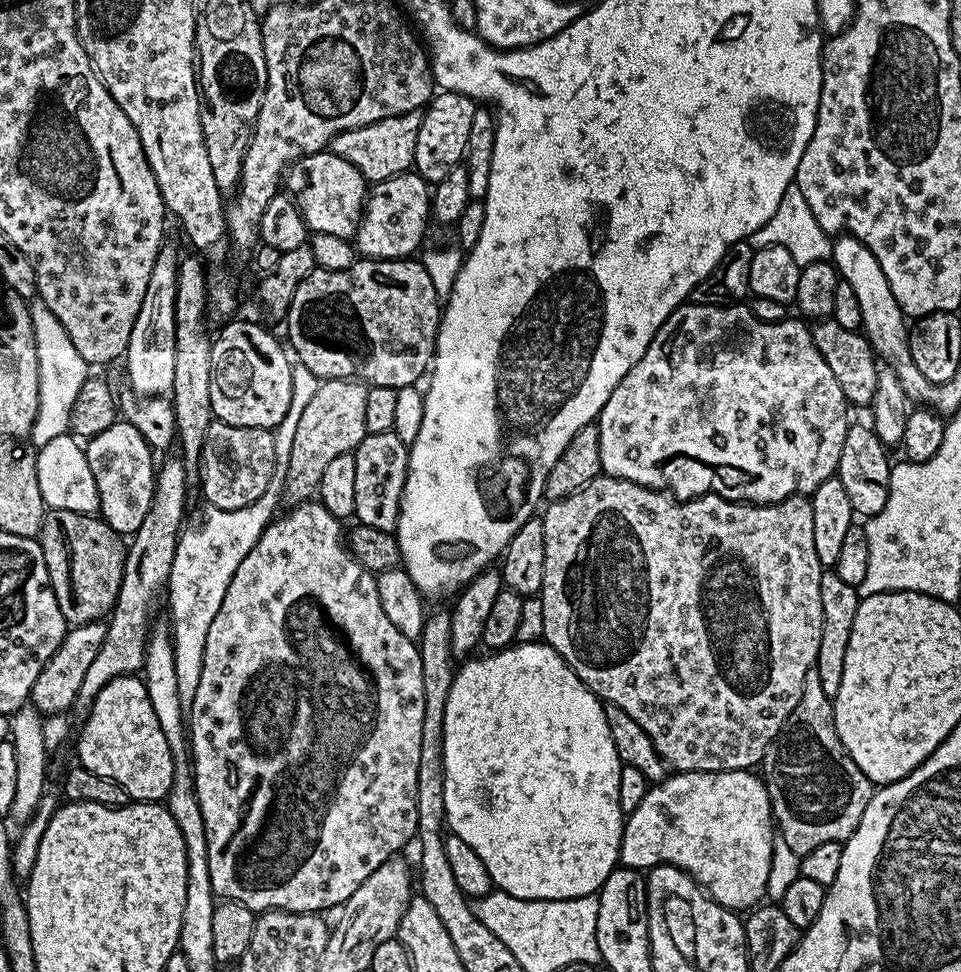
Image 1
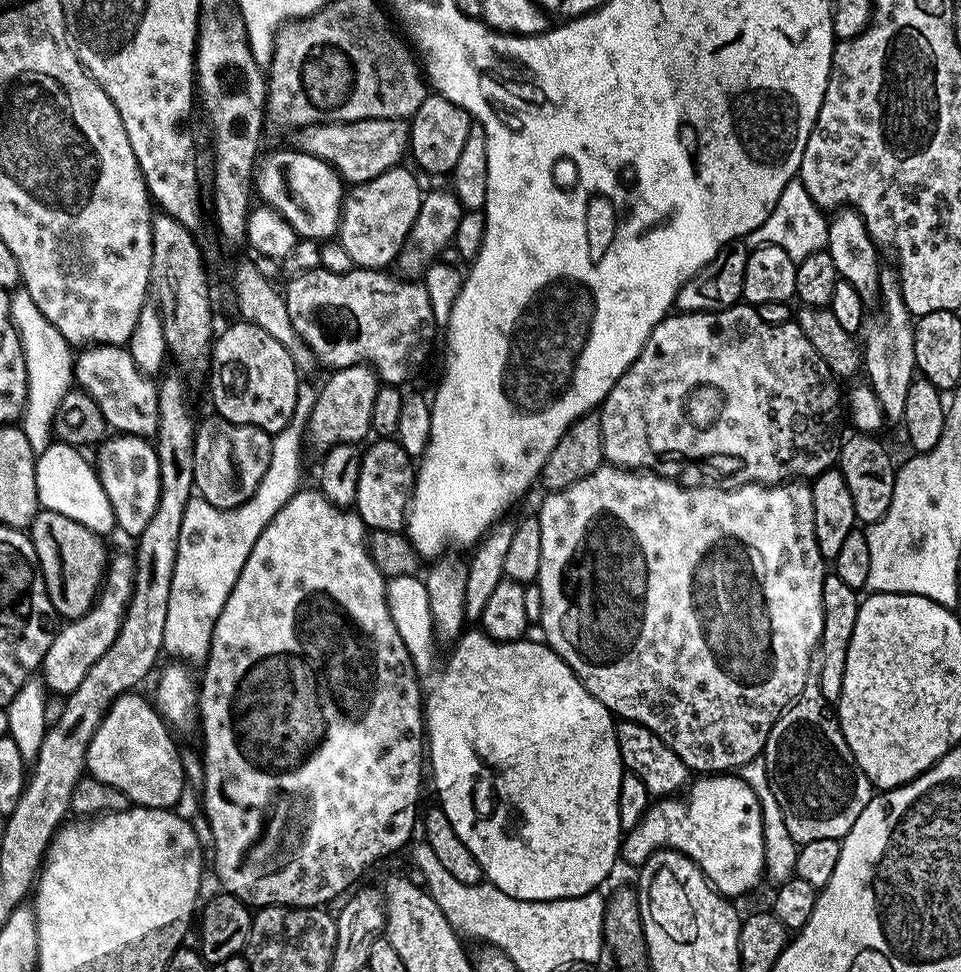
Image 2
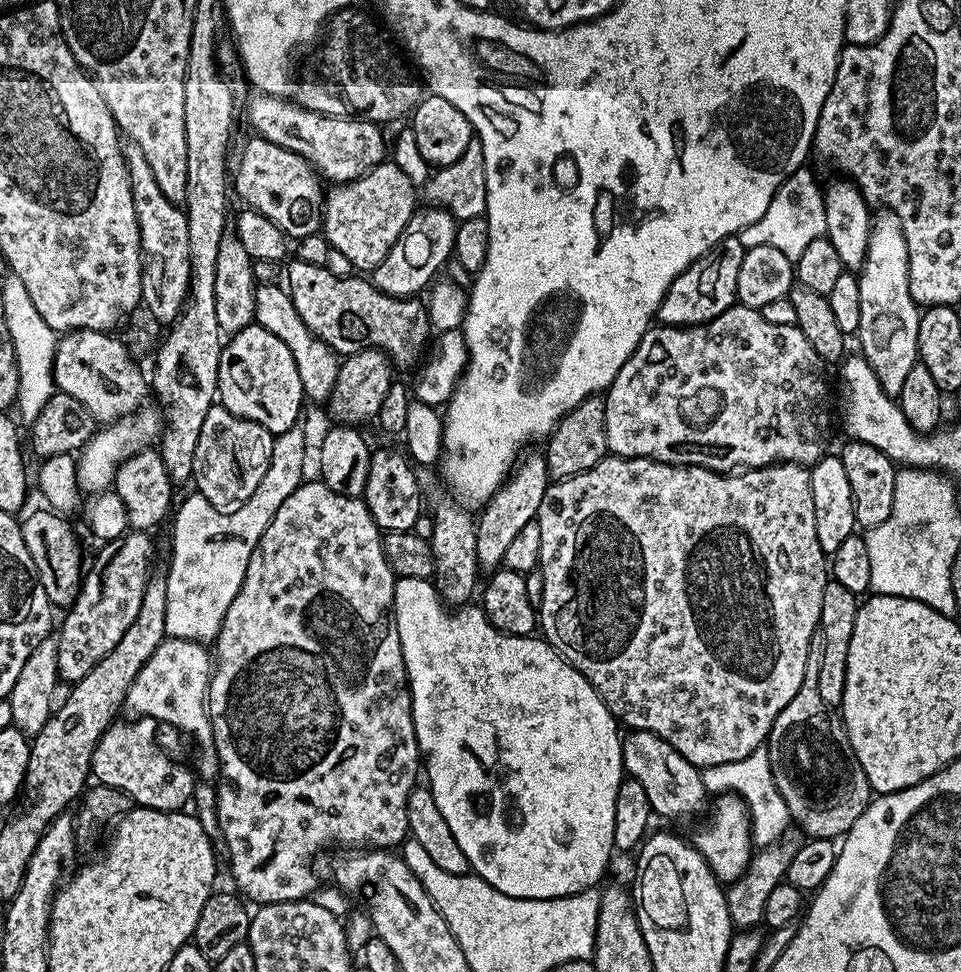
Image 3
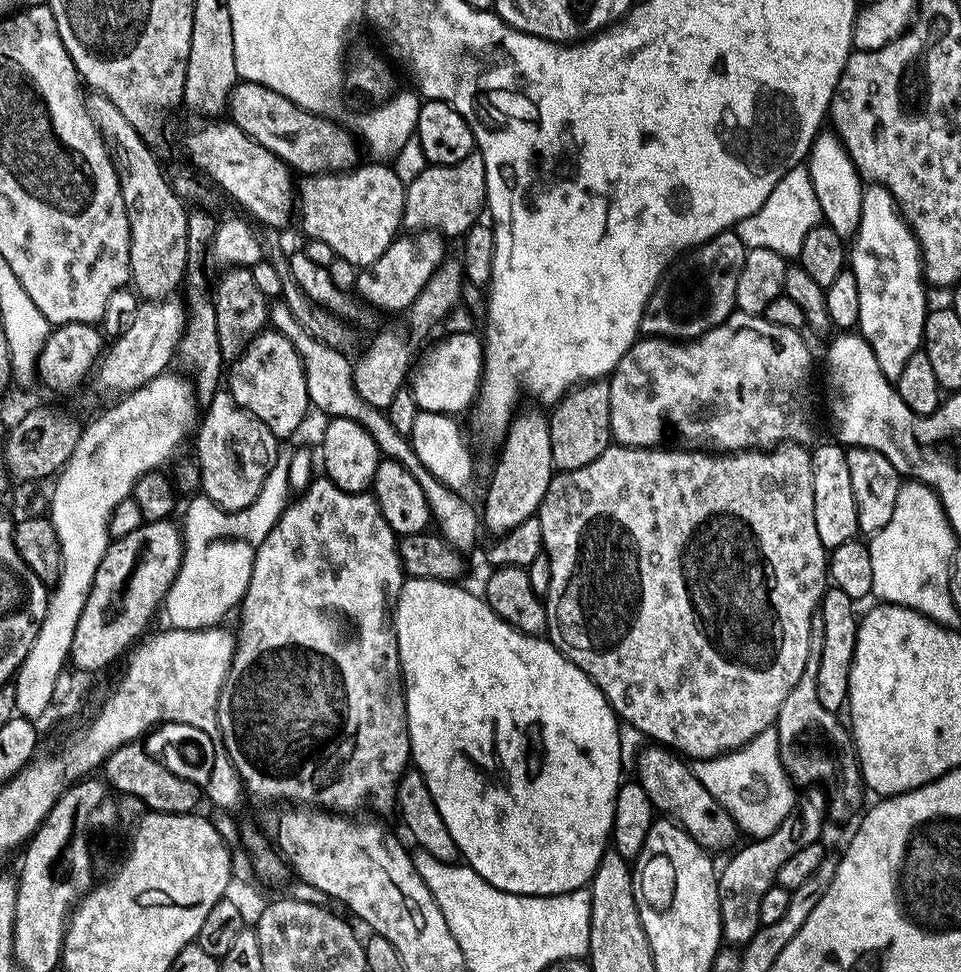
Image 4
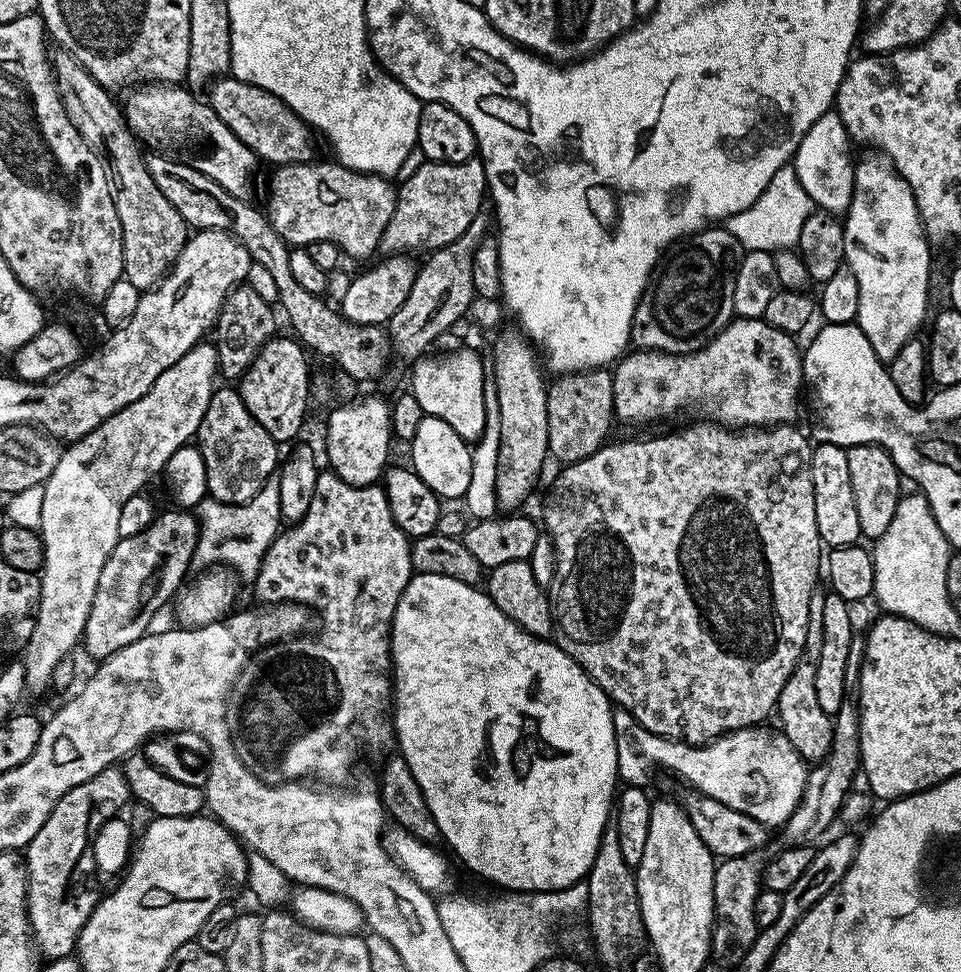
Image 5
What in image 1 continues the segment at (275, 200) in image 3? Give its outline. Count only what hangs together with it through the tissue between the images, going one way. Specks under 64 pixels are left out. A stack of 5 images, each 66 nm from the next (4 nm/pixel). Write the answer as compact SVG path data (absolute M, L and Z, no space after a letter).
M331 150L301 156L287 169L286 188L295 200L296 209L302 214L309 233L334 234L334 238L343 240L355 237L360 213L364 210L366 181L358 169L346 162L346 158L338 158L338 154Z

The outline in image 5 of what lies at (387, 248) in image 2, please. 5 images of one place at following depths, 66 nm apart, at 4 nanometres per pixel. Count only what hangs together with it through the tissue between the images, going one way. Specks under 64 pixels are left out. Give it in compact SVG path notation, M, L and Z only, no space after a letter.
M309 162L307 164L282 164L275 169L276 172L272 176L272 181L268 184L268 208L266 207L266 215L268 221L274 226L274 230L278 230L278 234L290 246L307 246L325 240L326 242L334 242L339 246L341 253L345 257L348 256L368 256L373 251L379 249L380 239L386 230L387 223L390 222L390 214L394 214L394 206L396 205L397 189L392 188L393 181L391 179L375 176L372 172L356 172L352 168L345 168L339 162L331 162L332 164L316 164L317 162Z

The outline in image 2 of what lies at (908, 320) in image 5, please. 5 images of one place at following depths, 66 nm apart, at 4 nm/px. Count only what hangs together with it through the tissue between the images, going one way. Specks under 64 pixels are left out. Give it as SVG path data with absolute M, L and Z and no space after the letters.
M881 271L878 300L879 303L884 303L884 313L863 329L862 372L863 375L868 375L867 383L878 398L885 421L900 422L903 421L906 410L906 390L910 390L917 370L914 358L914 317L906 310L906 302L900 293L900 281L895 271Z

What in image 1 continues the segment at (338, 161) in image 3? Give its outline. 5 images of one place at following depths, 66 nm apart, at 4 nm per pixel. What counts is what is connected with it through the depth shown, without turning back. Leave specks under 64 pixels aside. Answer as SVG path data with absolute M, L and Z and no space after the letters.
M419 111L407 112L387 116L366 126L351 128L334 137L330 150L338 154L338 158L346 158L350 166L354 166L364 175L365 181L377 184L386 178L394 178L409 171L414 165L414 146L418 143L420 118Z

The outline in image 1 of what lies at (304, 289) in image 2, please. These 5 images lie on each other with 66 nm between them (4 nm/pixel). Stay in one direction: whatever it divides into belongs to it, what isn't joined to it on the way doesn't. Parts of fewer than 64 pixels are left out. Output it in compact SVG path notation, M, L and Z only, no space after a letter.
M357 258L354 263L349 266L346 270L326 270L325 268L315 267L312 270L312 273L308 275L307 278L303 280L303 282L298 286L298 290L294 290L294 298L290 302L290 306L288 307L288 315L286 317L286 323L288 323L288 340L287 343L290 345L292 343L291 351L294 353L295 359L301 360L306 366L306 370L310 370L313 372L315 376L319 376L321 381L325 380L359 380L369 386L390 386L391 388L405 388L406 386L410 386L411 384L416 384L419 381L419 376L423 377L425 373L429 371L433 355L436 350L436 335L438 334L438 330L440 329L440 318L442 315L442 299L435 292L433 279L430 278L430 275L426 272L426 267L421 264L421 261L416 258L405 258L403 260L370 260L367 258Z

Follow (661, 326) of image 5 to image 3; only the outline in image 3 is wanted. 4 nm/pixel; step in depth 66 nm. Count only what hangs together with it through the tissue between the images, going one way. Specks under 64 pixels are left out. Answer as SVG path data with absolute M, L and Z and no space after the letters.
M739 235L722 238L709 252L702 254L666 290L660 303L658 320L661 325L670 328L689 328L695 324L705 324L727 308L737 303L738 270L742 267L742 258L746 249Z

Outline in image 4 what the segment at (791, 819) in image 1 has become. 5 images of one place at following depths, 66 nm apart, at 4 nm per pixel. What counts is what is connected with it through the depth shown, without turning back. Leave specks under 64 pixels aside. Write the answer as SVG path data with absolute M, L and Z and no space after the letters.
M817 614L812 617L810 622L810 650L806 654L806 666L802 666L802 678L798 678L794 690L790 690L790 694L786 694L786 702L782 702L782 710L778 714L774 727L778 734L781 764L791 779L797 785L804 784L800 786L823 786L826 789L827 799L830 801L831 819L833 816L836 820L844 820L860 804L862 777L849 729L845 725L844 728L840 725L841 717L837 713L826 710L826 706L822 706L822 702L818 702L818 666L821 663L822 618Z

